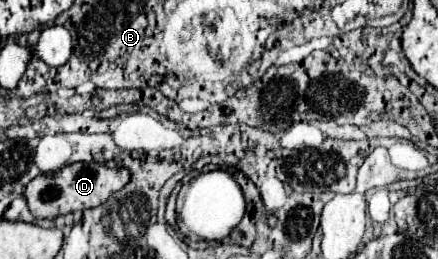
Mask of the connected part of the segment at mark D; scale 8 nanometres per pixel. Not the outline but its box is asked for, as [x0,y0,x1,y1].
[25,163,129,219]

